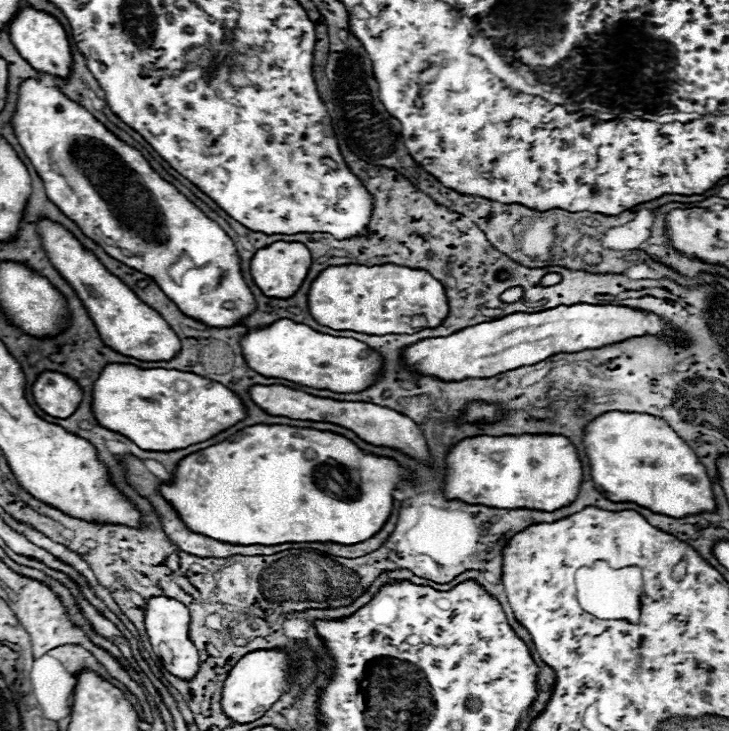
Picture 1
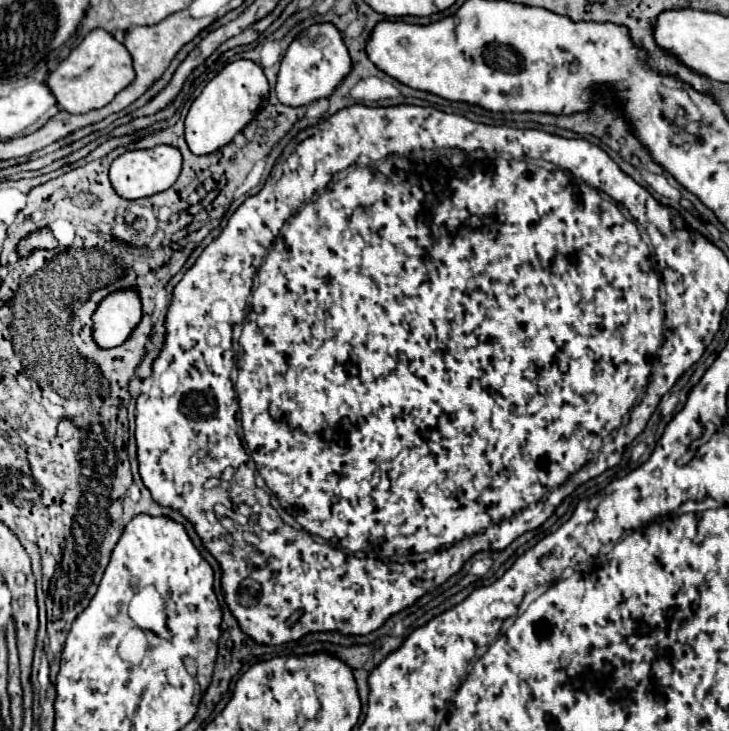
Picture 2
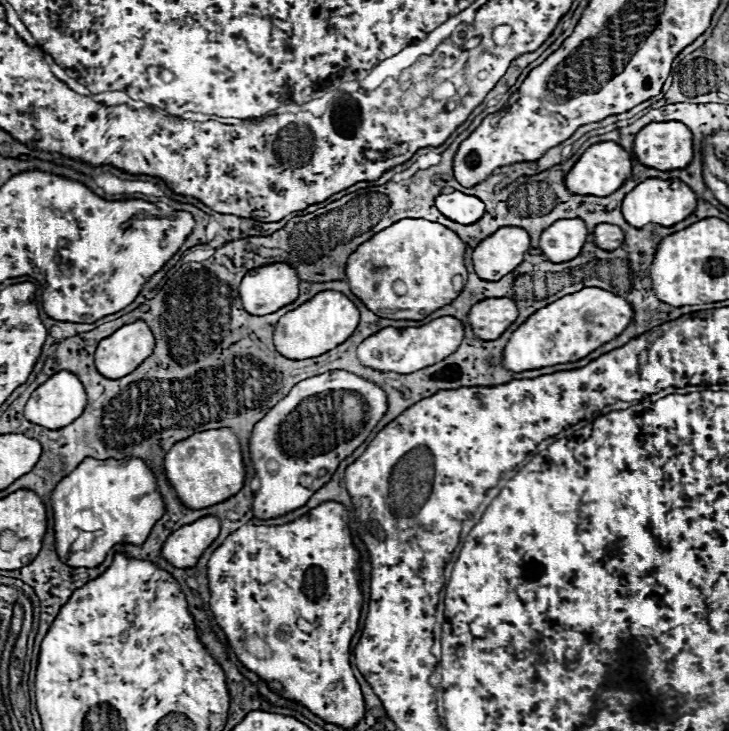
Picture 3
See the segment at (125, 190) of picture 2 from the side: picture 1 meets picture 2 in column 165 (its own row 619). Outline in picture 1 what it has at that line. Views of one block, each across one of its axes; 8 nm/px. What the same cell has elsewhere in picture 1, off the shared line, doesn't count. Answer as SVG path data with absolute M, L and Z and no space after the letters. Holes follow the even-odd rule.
M152 596L146 602L144 610L146 610L146 632L148 632L148 638L150 638L152 650L162 658L162 664L168 672L172 672L178 678L190 680L198 670L198 650L188 636L188 626L190 626L188 608L174 598Z

